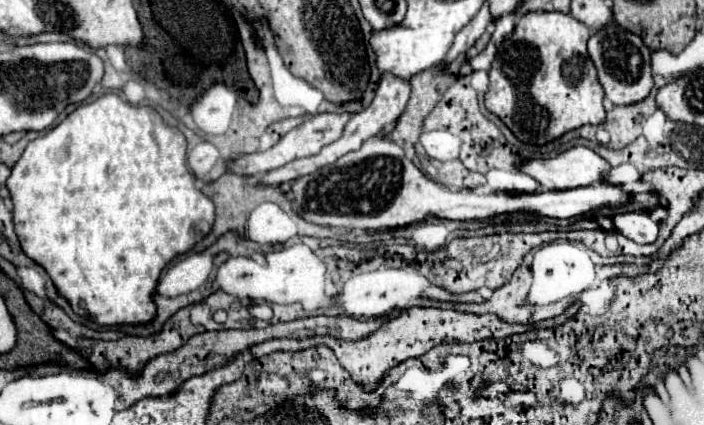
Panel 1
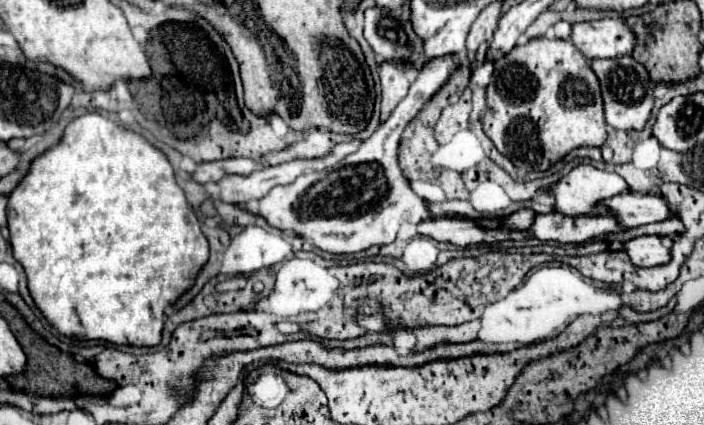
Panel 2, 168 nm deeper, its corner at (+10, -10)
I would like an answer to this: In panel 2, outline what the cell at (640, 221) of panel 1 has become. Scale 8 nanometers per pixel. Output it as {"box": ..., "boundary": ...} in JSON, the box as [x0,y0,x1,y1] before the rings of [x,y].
{"box":[625,236,671,268],"boundary":[[[639,236],[625,242],[625,252],[629,254],[631,262],[639,268],[653,268],[663,266],[671,260],[671,246],[663,242],[659,236]]]}

